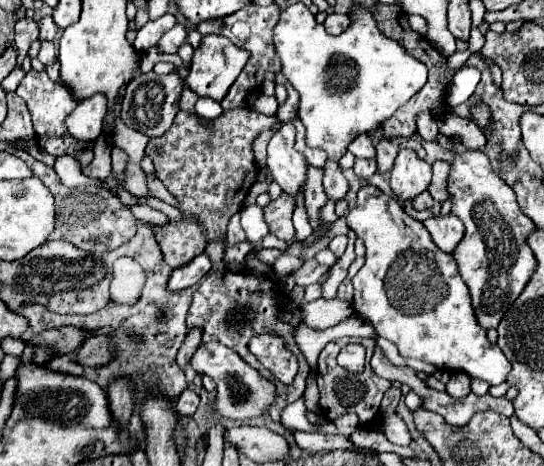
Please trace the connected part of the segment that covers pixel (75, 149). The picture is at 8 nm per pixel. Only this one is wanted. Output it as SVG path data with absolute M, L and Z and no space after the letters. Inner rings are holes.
M31 70L26 75L24 79L20 81L16 93L26 101L28 105L28 111L32 115L32 123L34 123L34 131L36 131L36 141L38 145L58 157L58 155L72 155L74 159L80 161L82 167L88 167L94 159L94 141L92 145L88 143L80 143L80 139L74 139L68 131L66 131L66 115L70 115L74 111L74 107L78 105L74 99L74 95L70 95L70 91L66 91L66 85L62 83L52 83L50 77L46 73L36 73L36 71Z

